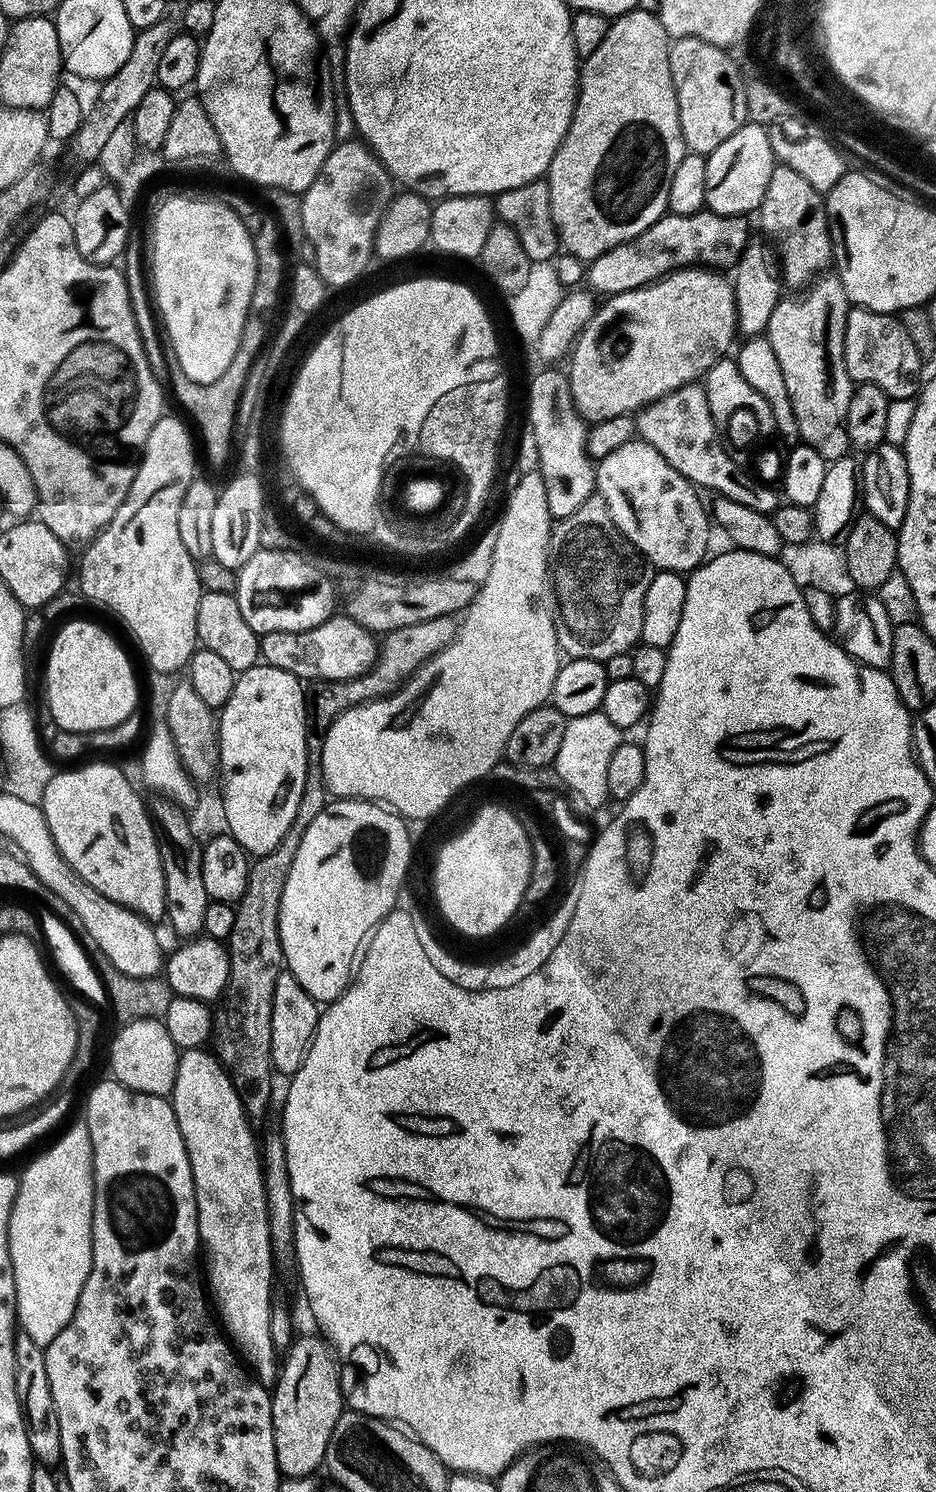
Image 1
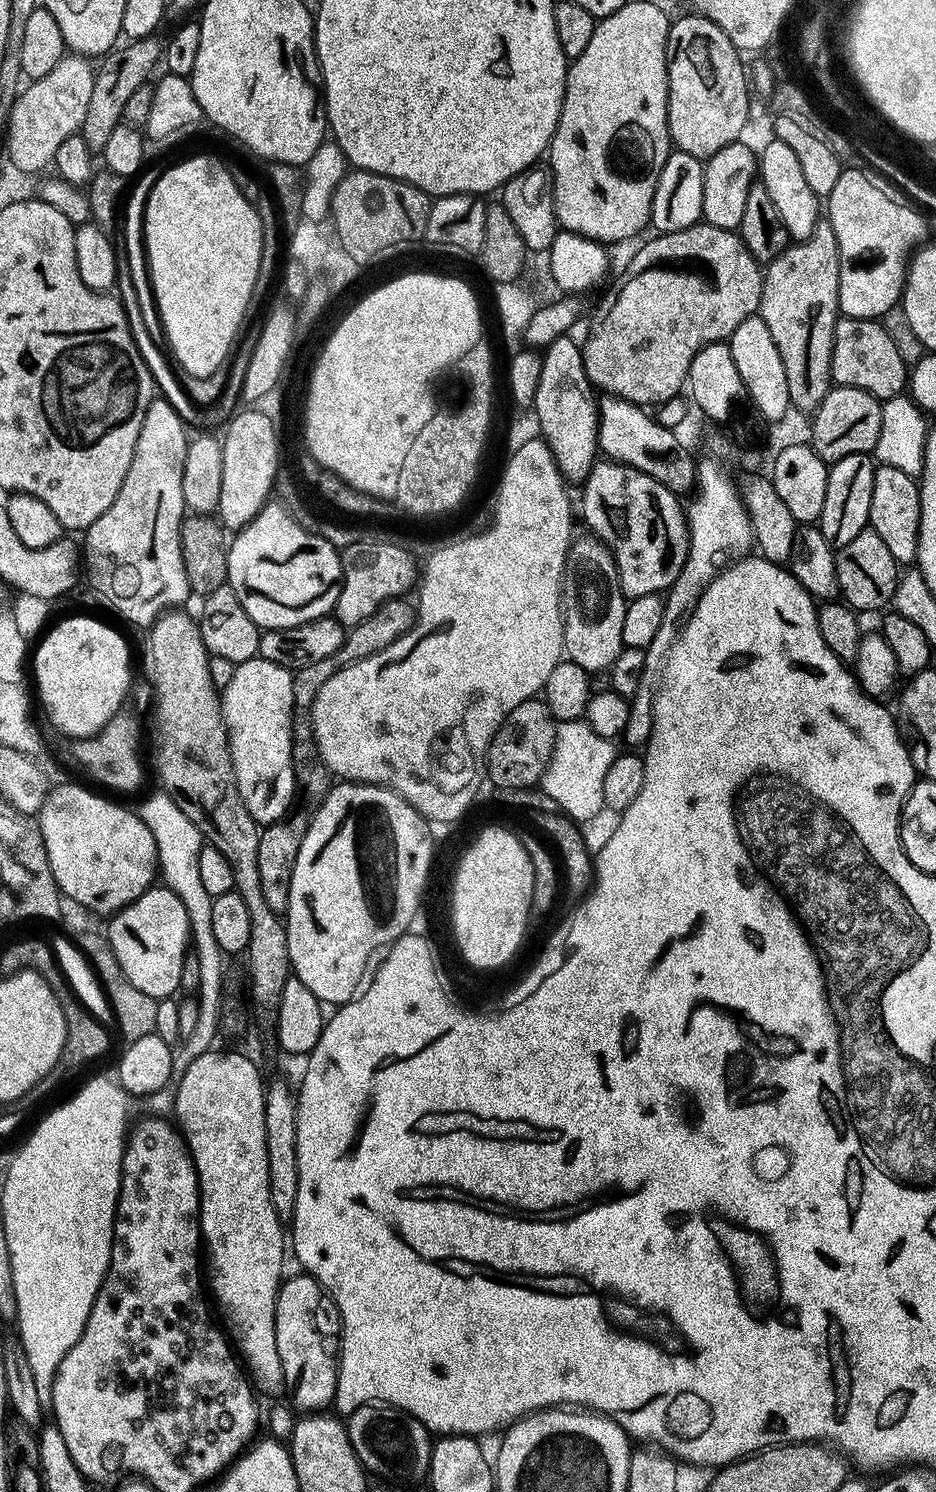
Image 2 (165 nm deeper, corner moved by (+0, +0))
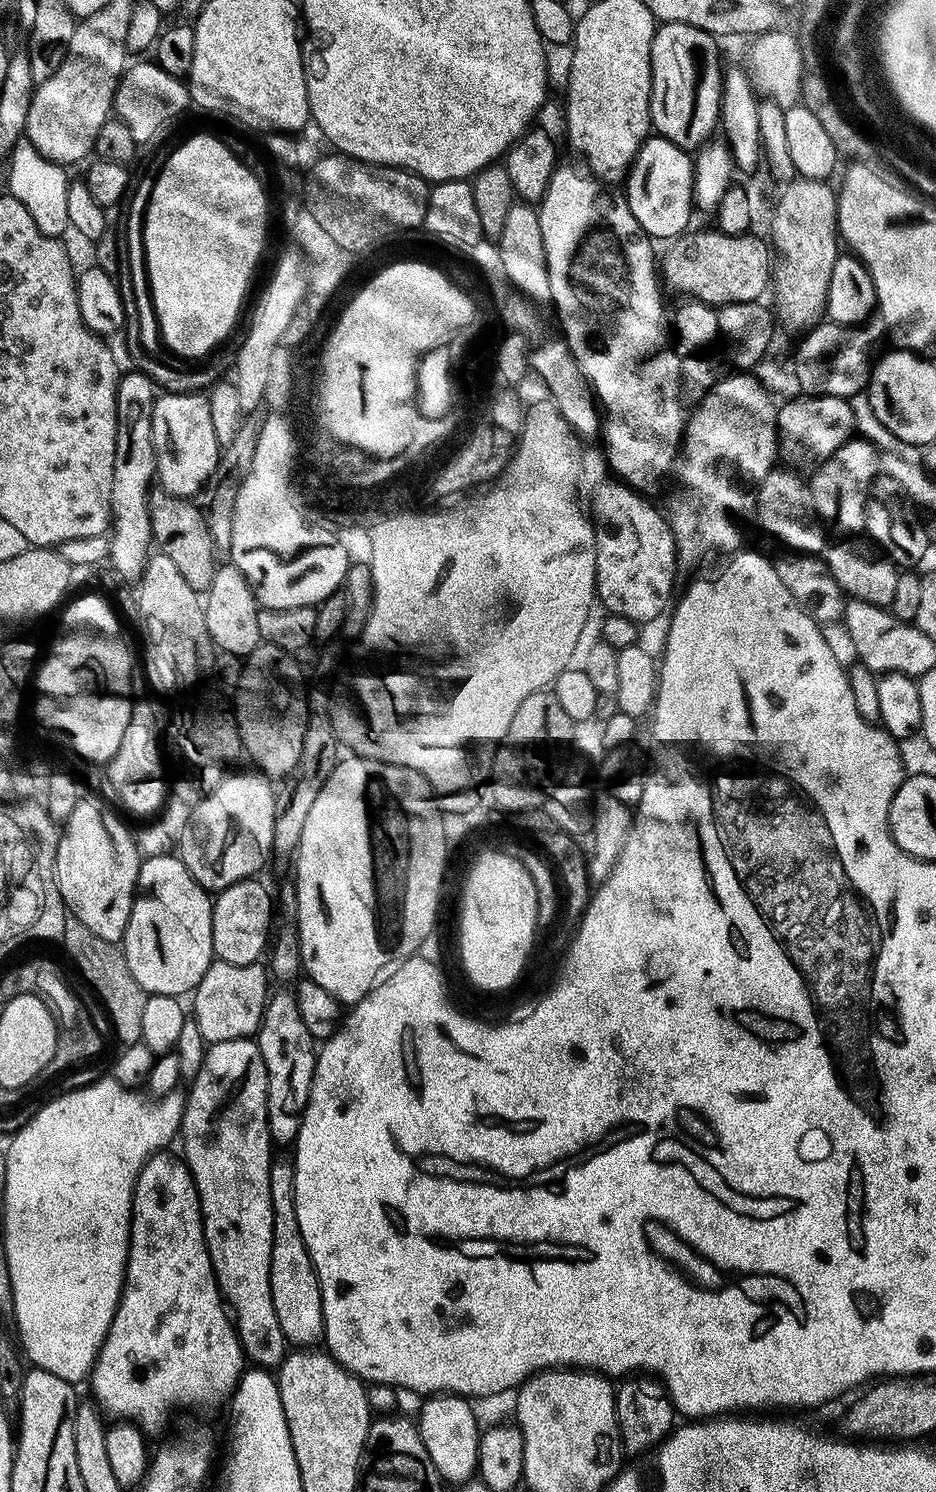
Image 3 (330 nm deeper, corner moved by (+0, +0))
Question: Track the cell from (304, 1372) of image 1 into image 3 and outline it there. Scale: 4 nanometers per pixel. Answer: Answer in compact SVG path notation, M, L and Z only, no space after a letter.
M277 1155L270 1166L270 1206L274 1210L274 1246L270 1250L270 1294L274 1302L274 1310L278 1314L278 1326L282 1326L282 1334L289 1345L300 1350L308 1350L324 1340L324 1303L320 1293L320 1279L316 1273L314 1262L306 1250L306 1242L302 1238L302 1230L298 1230L298 1214L294 1210L294 1178L296 1170L291 1159Z

